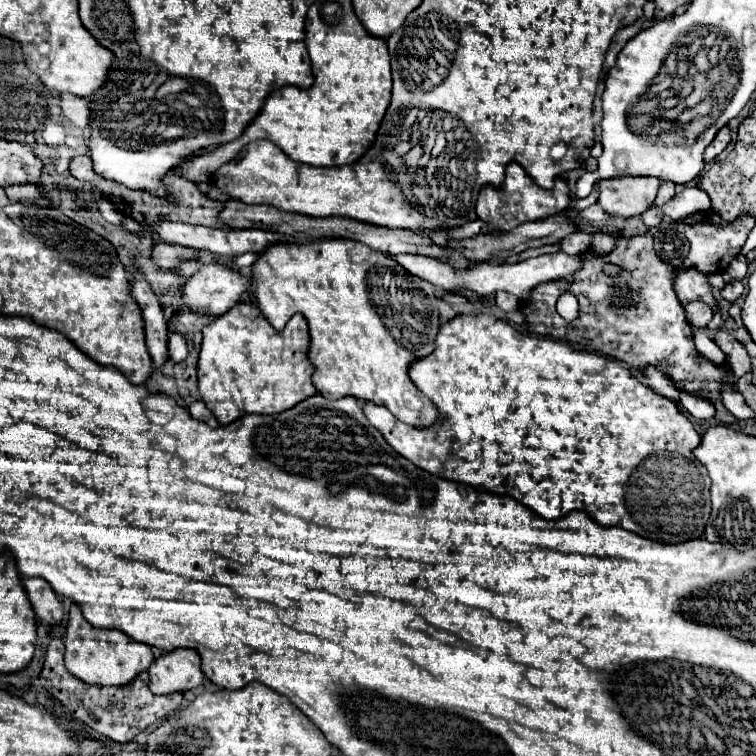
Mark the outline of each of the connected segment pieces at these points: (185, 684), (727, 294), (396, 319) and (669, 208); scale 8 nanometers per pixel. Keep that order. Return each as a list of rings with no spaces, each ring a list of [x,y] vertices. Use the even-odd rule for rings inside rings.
[[[178,648],[156,658],[148,670],[150,690],[154,694],[172,694],[192,690],[202,684],[202,660],[192,648]]]
[[[732,280],[732,282],[728,282],[728,284],[722,288],[722,298],[728,300],[728,302],[734,302],[734,300],[738,300],[738,298],[742,296],[742,290],[744,290],[742,282],[740,282],[740,280]]]
[[[326,238],[312,244],[270,244],[252,264],[252,284],[256,304],[268,322],[282,330],[292,314],[302,312],[310,328],[308,360],[314,370],[316,390],[330,398],[356,396],[386,406],[398,420],[424,428],[434,424],[434,404],[410,382],[410,360],[434,350],[434,338],[440,328],[436,310],[436,286],[406,272],[390,254],[374,252],[366,244],[346,238]]]
[[[686,186],[682,192],[676,194],[676,198],[670,200],[670,204],[662,208],[662,212],[668,214],[672,220],[682,220],[704,210],[710,210],[710,198],[698,186]]]

